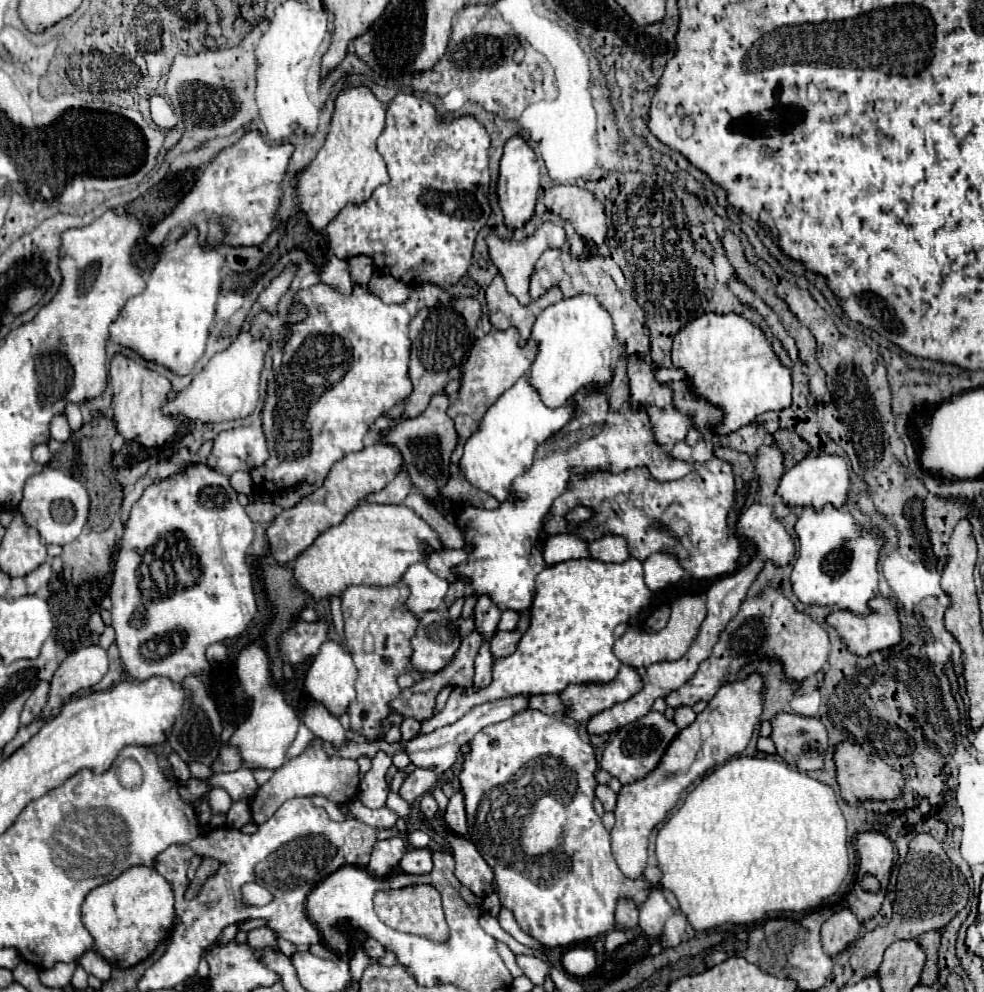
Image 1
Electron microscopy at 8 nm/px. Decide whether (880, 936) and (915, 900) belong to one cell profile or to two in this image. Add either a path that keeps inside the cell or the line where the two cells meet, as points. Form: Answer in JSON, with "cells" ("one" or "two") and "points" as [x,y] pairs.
{"cells":"one","points":[[904,926]]}

